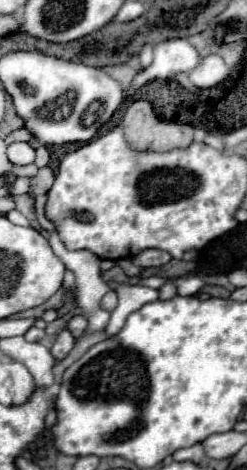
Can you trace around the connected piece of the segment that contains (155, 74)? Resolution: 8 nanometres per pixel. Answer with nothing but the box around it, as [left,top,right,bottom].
[136,39,200,87]

